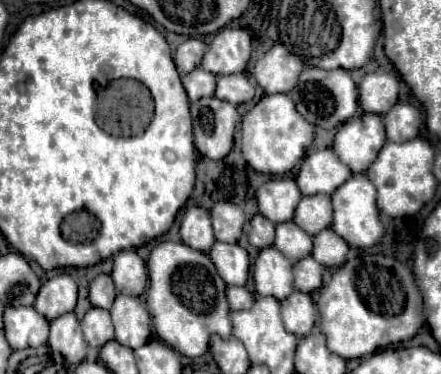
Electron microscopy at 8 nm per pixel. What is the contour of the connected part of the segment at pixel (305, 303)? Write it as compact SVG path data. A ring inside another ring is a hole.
M295 290L289 298L281 300L281 318L287 330L297 338L311 334L315 326L315 306L311 296Z

